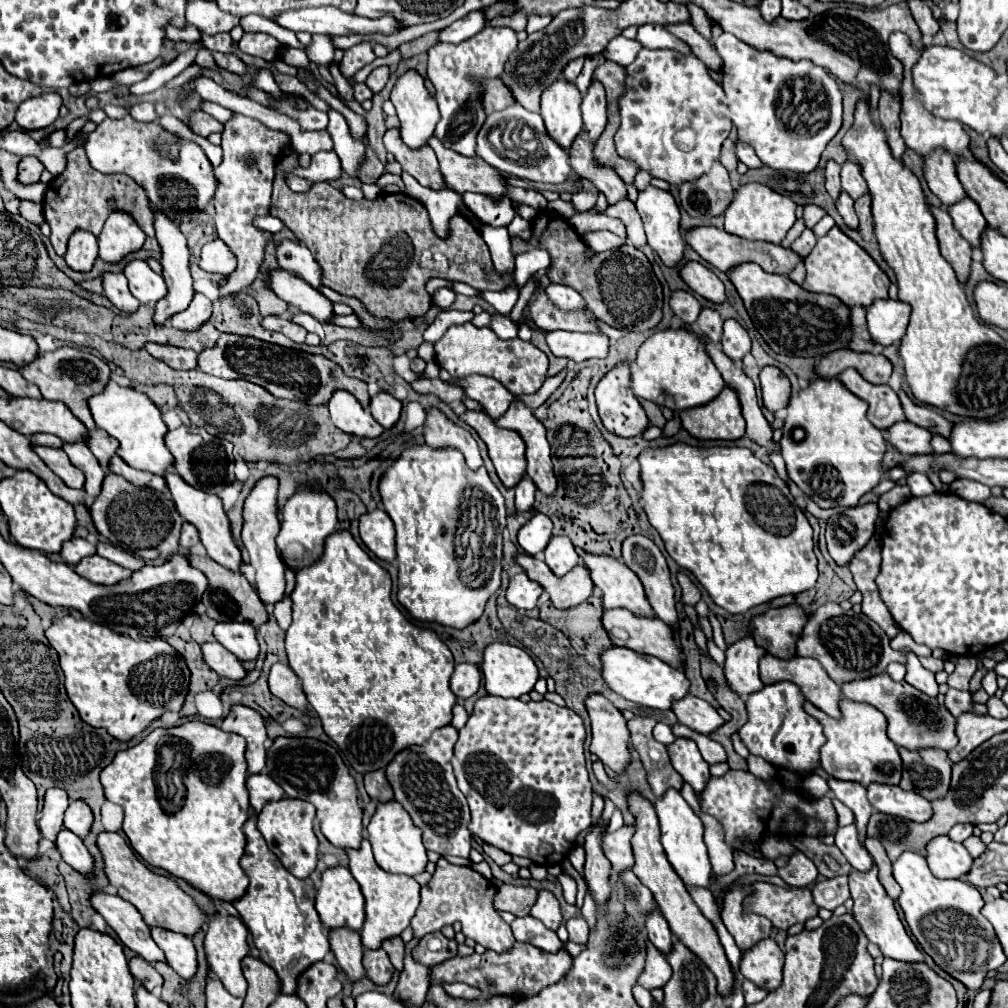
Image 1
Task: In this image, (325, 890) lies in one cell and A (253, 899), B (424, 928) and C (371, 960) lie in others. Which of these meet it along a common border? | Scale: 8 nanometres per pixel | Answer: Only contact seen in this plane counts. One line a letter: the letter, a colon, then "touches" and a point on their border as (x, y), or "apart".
A: touches (317, 912)
B: apart
C: apart

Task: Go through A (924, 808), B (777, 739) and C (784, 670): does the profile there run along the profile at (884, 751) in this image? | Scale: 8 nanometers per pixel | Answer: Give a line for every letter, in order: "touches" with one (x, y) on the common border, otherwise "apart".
A: touches (883, 783)
B: touches (820, 726)
C: touches (827, 713)

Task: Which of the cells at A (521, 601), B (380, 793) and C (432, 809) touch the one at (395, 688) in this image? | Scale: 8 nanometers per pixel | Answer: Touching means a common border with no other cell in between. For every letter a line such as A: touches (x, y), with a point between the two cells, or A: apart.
A: apart
B: touches (373, 770)
C: touches (417, 744)

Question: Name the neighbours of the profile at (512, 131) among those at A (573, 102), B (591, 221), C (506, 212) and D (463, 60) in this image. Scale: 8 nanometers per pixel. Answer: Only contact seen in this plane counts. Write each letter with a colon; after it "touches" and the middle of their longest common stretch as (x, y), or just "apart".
A: touches (549, 134)
B: apart
C: apart
D: touches (477, 132)

